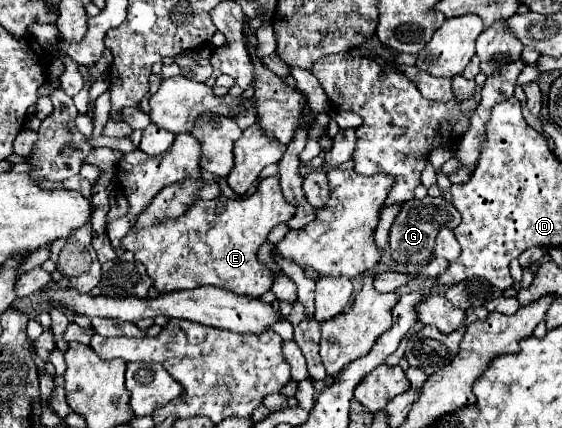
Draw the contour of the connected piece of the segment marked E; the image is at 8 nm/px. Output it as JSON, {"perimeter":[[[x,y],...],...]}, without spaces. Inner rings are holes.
{"perimeter":[[[266,177],[260,181],[258,185],[258,191],[250,197],[250,199],[244,199],[244,201],[234,201],[234,199],[226,199],[226,197],[218,197],[218,199],[212,199],[212,201],[196,201],[188,207],[188,211],[176,219],[168,219],[168,221],[162,221],[162,223],[156,223],[152,227],[146,227],[146,229],[130,229],[128,235],[122,239],[122,249],[126,251],[132,251],[136,255],[136,259],[146,267],[148,275],[154,279],[154,287],[160,291],[160,293],[168,293],[168,291],[176,291],[176,289],[196,289],[196,287],[202,287],[202,285],[214,285],[214,287],[222,287],[222,289],[228,289],[228,291],[234,291],[238,295],[250,295],[250,297],[260,297],[262,293],[266,293],[270,287],[272,287],[272,271],[262,265],[258,261],[258,249],[264,245],[268,233],[280,225],[280,223],[286,223],[292,215],[294,215],[296,207],[290,205],[284,195],[282,195],[282,189],[280,189],[280,183],[278,183],[278,177]]]}

